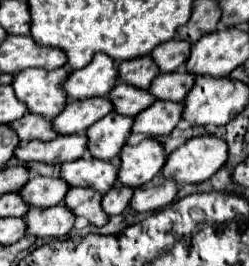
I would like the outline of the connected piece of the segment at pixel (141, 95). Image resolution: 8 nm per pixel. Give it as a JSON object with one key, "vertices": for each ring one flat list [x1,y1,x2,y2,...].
{"vertices":[[118,82,114,86,114,92,110,92,110,100,114,100,114,110,126,116,136,116,138,112,156,102,156,98,150,96,148,90,134,88,124,82]]}

